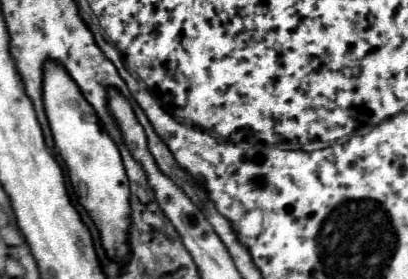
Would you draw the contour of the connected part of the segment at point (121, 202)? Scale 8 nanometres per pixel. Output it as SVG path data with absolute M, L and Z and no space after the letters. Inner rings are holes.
M47 61L43 67L43 103L45 113L53 131L53 139L61 159L69 169L71 185L79 197L79 203L89 211L91 219L99 227L101 245L109 257L115 261L129 259L127 247L127 229L129 229L129 181L125 175L125 167L119 155L117 145L107 135L101 123L91 123L83 119L85 111L93 111L93 107L83 99L77 83L69 77L65 67L57 61ZM71 101L79 101L79 107L73 107Z

